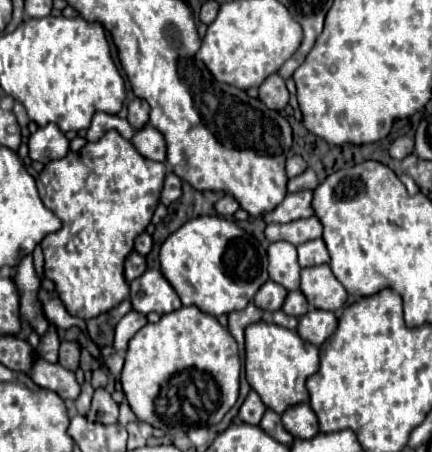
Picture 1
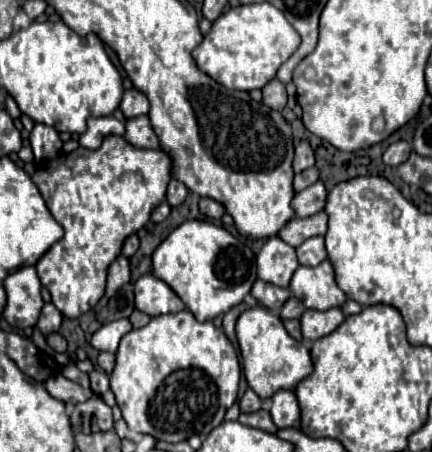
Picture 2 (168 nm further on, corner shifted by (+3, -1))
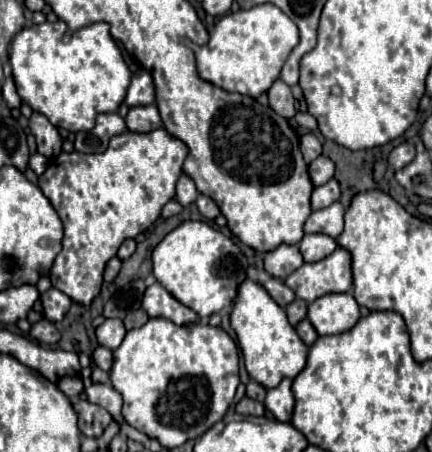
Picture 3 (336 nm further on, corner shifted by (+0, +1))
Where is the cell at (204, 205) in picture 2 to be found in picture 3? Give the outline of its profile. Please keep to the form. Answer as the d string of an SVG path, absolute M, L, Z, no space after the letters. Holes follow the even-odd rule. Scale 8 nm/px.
M199 195L197 197L197 207L199 207L199 213L205 215L207 219L215 219L221 213L217 203L211 197L207 197L207 195Z

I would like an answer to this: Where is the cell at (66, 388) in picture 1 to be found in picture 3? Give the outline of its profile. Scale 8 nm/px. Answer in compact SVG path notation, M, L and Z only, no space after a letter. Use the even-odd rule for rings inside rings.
M93 383L91 387L85 389L85 393L87 393L87 399L89 399L91 403L97 403L97 405L105 407L119 423L123 421L123 417L121 417L121 403L123 403L123 401L121 401L119 393L117 393L111 385Z

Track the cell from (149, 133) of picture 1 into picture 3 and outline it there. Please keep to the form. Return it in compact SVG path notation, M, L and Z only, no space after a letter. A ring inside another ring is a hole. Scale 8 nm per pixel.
M155 105L129 109L129 115L125 117L125 123L127 123L127 129L133 131L133 133L151 133L153 129L159 129L163 125Z

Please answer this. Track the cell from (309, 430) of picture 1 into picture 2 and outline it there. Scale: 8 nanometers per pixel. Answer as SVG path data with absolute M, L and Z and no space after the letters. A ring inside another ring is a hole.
M282 389L272 395L270 399L270 415L278 429L282 427L300 427L300 407L296 403L294 391Z

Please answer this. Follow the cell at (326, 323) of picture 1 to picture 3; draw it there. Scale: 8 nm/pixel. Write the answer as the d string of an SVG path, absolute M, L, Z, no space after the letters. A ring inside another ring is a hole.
M331 293L309 303L307 319L319 335L343 333L359 319L359 305L351 293Z

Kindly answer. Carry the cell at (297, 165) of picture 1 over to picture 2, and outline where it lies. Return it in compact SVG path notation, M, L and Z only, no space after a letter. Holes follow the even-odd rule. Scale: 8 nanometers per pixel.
M300 141L300 143L296 145L294 171L300 173L300 171L304 171L304 169L308 169L308 167L312 167L312 165L314 165L314 151L312 151L312 147L310 147L308 141Z

